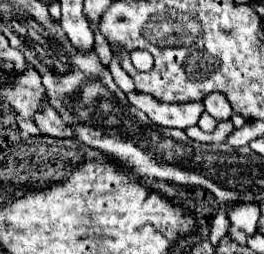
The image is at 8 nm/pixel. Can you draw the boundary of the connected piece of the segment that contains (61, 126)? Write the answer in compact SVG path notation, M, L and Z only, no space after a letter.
M47 103L39 107L39 111L35 113L33 121L35 121L35 125L39 127L39 131L41 131L43 135L51 135L51 137L59 137L59 139L73 137L71 127L67 127L67 125L61 121L59 113L57 113L51 105L47 105Z

